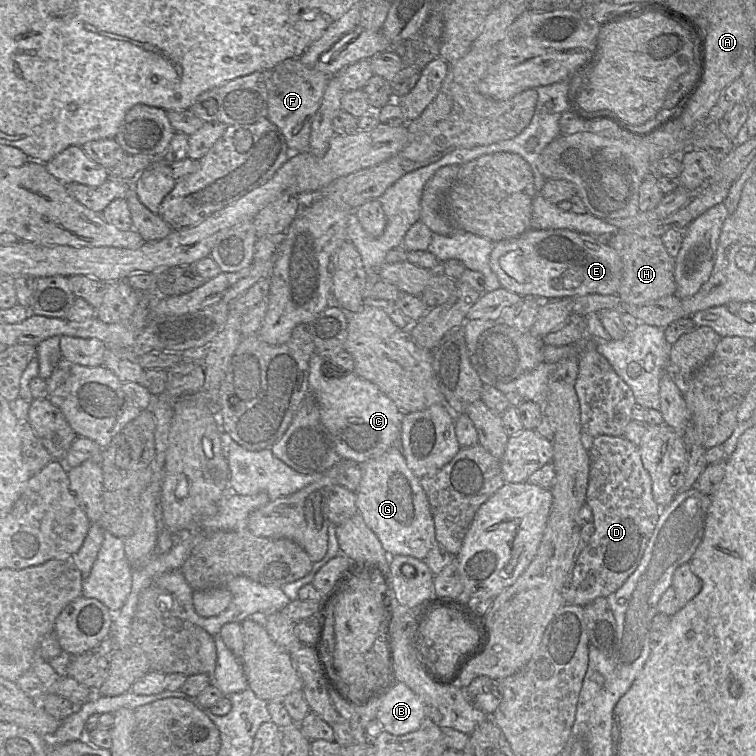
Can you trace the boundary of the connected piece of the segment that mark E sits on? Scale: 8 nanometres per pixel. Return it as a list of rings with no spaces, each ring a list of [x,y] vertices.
[[[568,229],[528,230],[525,233],[495,242],[490,266],[502,288],[522,297],[536,297],[542,302],[589,294],[617,294],[622,278],[622,261],[618,252],[591,235]]]

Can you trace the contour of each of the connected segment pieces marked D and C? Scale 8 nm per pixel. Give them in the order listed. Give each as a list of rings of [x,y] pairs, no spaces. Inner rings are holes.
[[[600,435],[594,437],[588,455],[589,478],[585,503],[592,510],[595,529],[588,545],[577,560],[572,582],[562,590],[564,603],[581,606],[591,603],[598,597],[607,598],[636,570],[661,512],[661,508],[653,498],[651,477],[643,466],[638,446],[623,436]]]
[[[316,352],[310,358],[310,394],[317,400],[321,422],[330,433],[341,460],[360,465],[396,445],[404,415],[375,384],[354,372],[339,373],[327,361]]]

